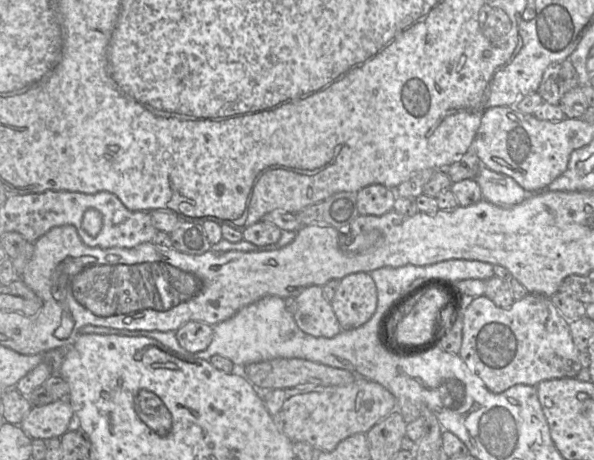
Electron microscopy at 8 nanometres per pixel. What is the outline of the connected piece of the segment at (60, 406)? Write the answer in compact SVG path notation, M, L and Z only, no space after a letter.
M67 399L32 407L20 427L32 440L60 438L68 430L79 430L73 408Z

